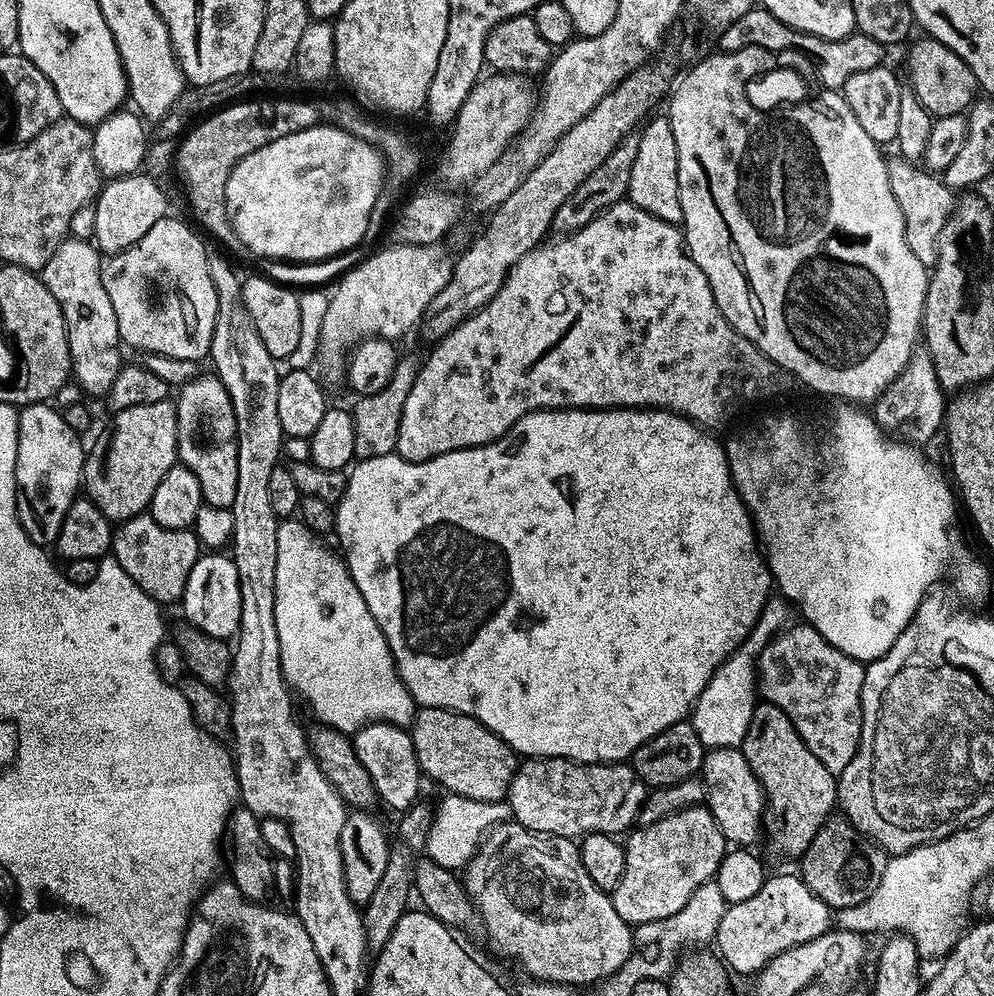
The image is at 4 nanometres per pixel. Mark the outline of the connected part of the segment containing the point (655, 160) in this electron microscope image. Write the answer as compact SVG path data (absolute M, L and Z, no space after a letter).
M667 115L655 116L643 125L644 130L639 131L638 154L634 158L634 167L630 169L627 199L654 214L654 218L680 226L685 218L682 214L682 198L678 194L678 145L674 143L674 130L670 130Z

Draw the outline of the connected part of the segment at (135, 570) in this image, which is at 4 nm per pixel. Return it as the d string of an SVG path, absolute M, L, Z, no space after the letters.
M141 514L123 521L113 531L111 555L162 606L183 601L190 570L202 555L202 545L195 531L186 528L158 526L150 514Z

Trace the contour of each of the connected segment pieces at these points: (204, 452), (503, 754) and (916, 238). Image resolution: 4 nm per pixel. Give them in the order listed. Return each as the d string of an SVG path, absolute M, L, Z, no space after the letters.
M200 374L195 379L183 385L175 393L174 403L176 406L176 417L178 418L178 450L176 451L179 463L184 464L194 474L194 478L198 478L198 486L204 495L205 504L213 504L214 506L222 506L223 508L231 508L234 502L234 493L238 487L238 426L234 418L234 406L230 402L230 394L226 392L226 386L222 386L222 382L214 374Z
M420 708L410 731L421 773L441 784L445 793L488 803L498 803L507 797L518 767L518 757L511 746L482 726L482 722L445 708Z
M899 154L893 157L888 160L890 190L894 198L898 198L898 210L902 210L906 246L914 250L918 262L931 266L936 263L936 254L942 244L940 238L942 226L948 221L952 208L956 205L957 197L953 189L944 185L939 175L917 166Z

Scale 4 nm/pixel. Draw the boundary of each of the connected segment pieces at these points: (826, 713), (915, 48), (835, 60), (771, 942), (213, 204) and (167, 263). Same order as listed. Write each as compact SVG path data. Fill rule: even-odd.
M799 623L777 632L760 652L755 667L758 692L794 722L794 730L810 746L810 754L826 770L839 774L850 764L859 746L865 665L830 646L811 624Z
M931 38L913 39L912 49L908 52L908 80L910 91L926 106L933 118L959 116L967 113L978 96L978 85L970 66L950 46ZM977 92L977 93L976 93Z
M753 6L749 12L742 14L742 18L738 18L738 22L726 26L726 30L719 33L718 40L720 40L718 48L721 52L742 50L746 46L765 48L770 54L777 54L791 48L800 51L802 55L808 56L815 71L817 73L820 71L820 80L824 83L823 87L828 90L843 89L846 78L859 74L861 70L874 70L885 63L885 45L874 42L874 38L859 34L853 34L841 40L818 38L814 34L799 32L778 22L778 18L774 18L774 14L770 14L765 8L759 6Z
M769 875L754 898L725 907L722 922L718 922L714 948L733 973L759 974L783 952L802 946L829 931L832 923L833 913L828 904L813 894L799 875Z
M244 98L205 115L183 133L174 152L174 168L177 173L180 171L180 180L188 191L188 204L196 215L195 223L205 233L208 231L214 239L221 240L232 252L241 251L242 245L228 216L224 195L226 182L236 163L246 158L246 154L254 154L254 150L278 138L286 138L286 134L312 128L318 123L318 108L315 103L280 100L272 108L268 100L271 99Z
M165 214L134 246L109 255L100 273L102 286L106 286L114 315L118 317L121 341L127 347L129 344L141 348L144 354L200 362L212 351L218 294L214 294L208 269L210 253L200 241L201 233L189 224Z

